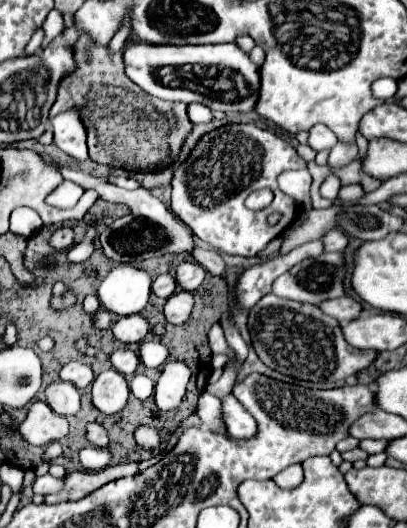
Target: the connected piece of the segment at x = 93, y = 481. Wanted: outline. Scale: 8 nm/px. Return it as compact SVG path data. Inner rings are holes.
M127 463L127 465L109 465L101 471L75 471L75 473L67 473L67 485L63 487L63 491L55 493L55 495L47 495L45 503L61 503L61 501L79 501L83 497L87 497L89 493L93 493L95 489L99 489L101 485L115 481L119 477L127 477L127 475L137 475L139 473L139 465L137 463Z

